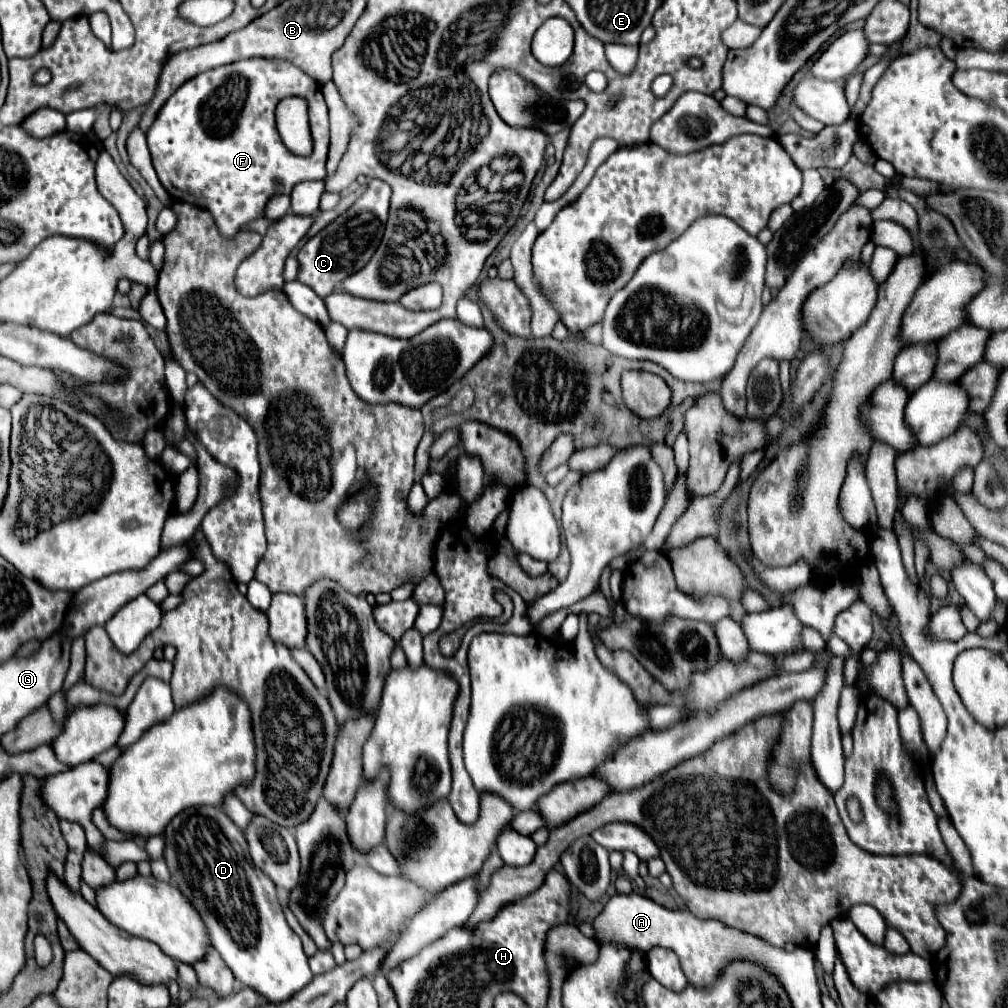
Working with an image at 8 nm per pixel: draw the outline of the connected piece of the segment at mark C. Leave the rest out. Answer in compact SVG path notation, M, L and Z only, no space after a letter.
M371 179L367 183L365 193L343 215L339 215L331 225L327 225L323 231L311 237L299 249L299 255L297 255L301 263L299 281L311 287L317 295L327 297L329 293L337 291L343 279L347 279L349 275L357 273L363 265L367 265L367 261L373 257L375 249L379 247L385 231L389 197L391 197L391 187L381 179Z

